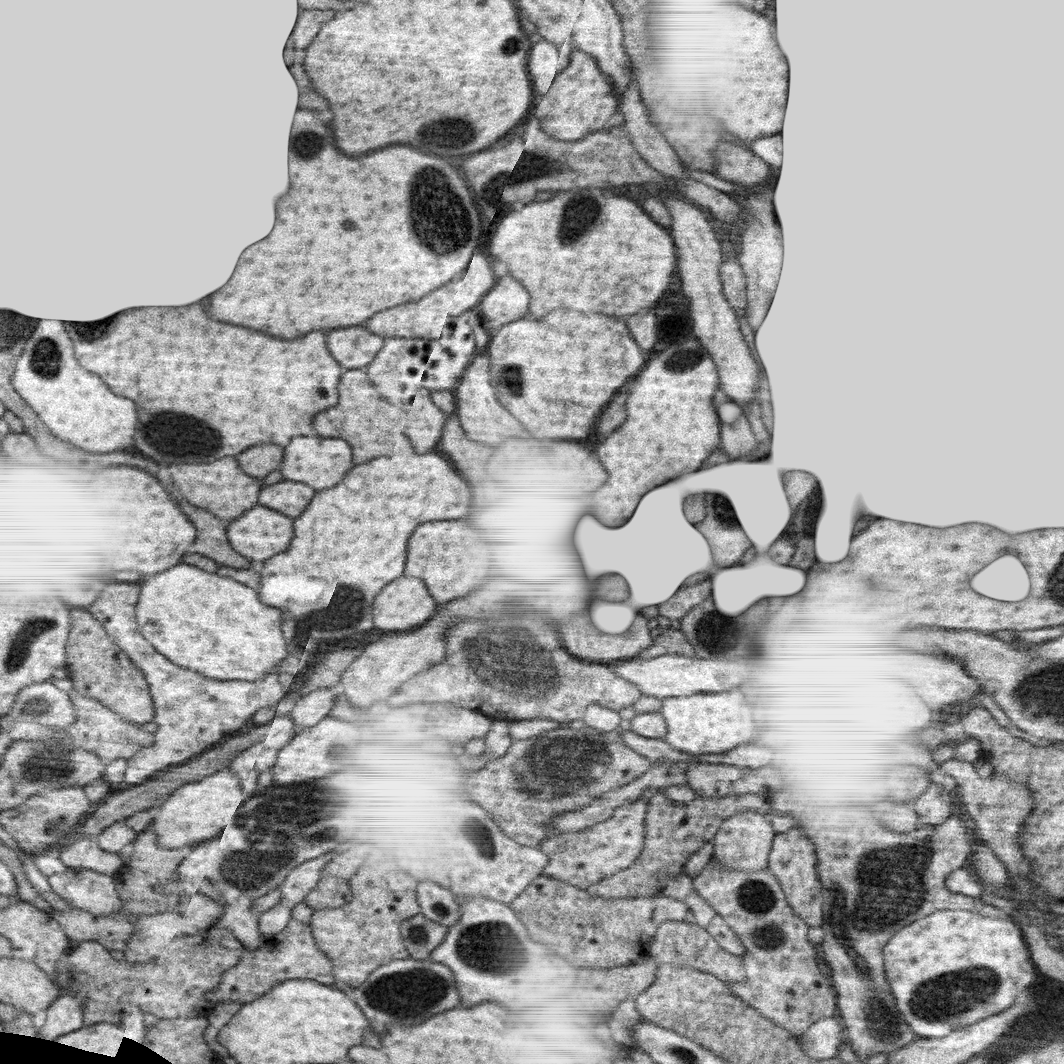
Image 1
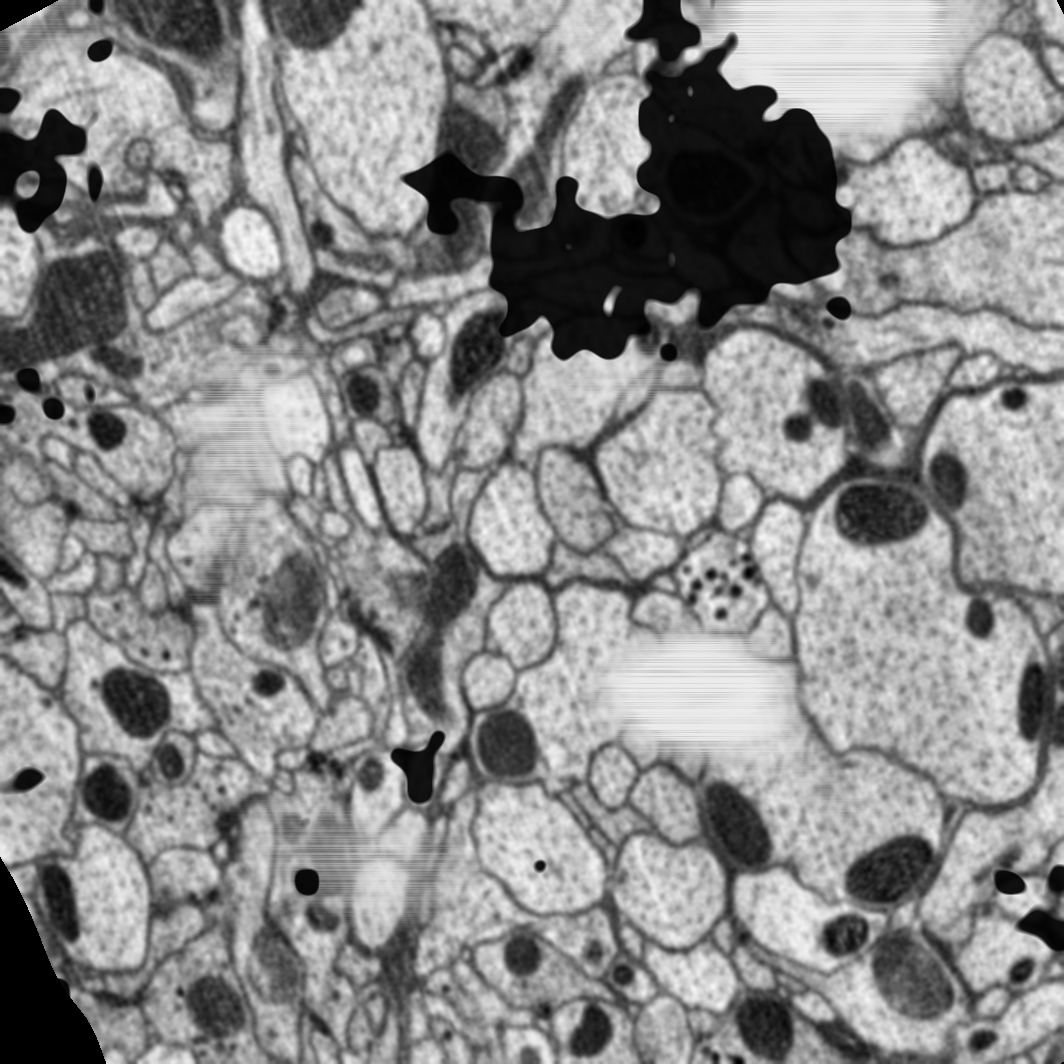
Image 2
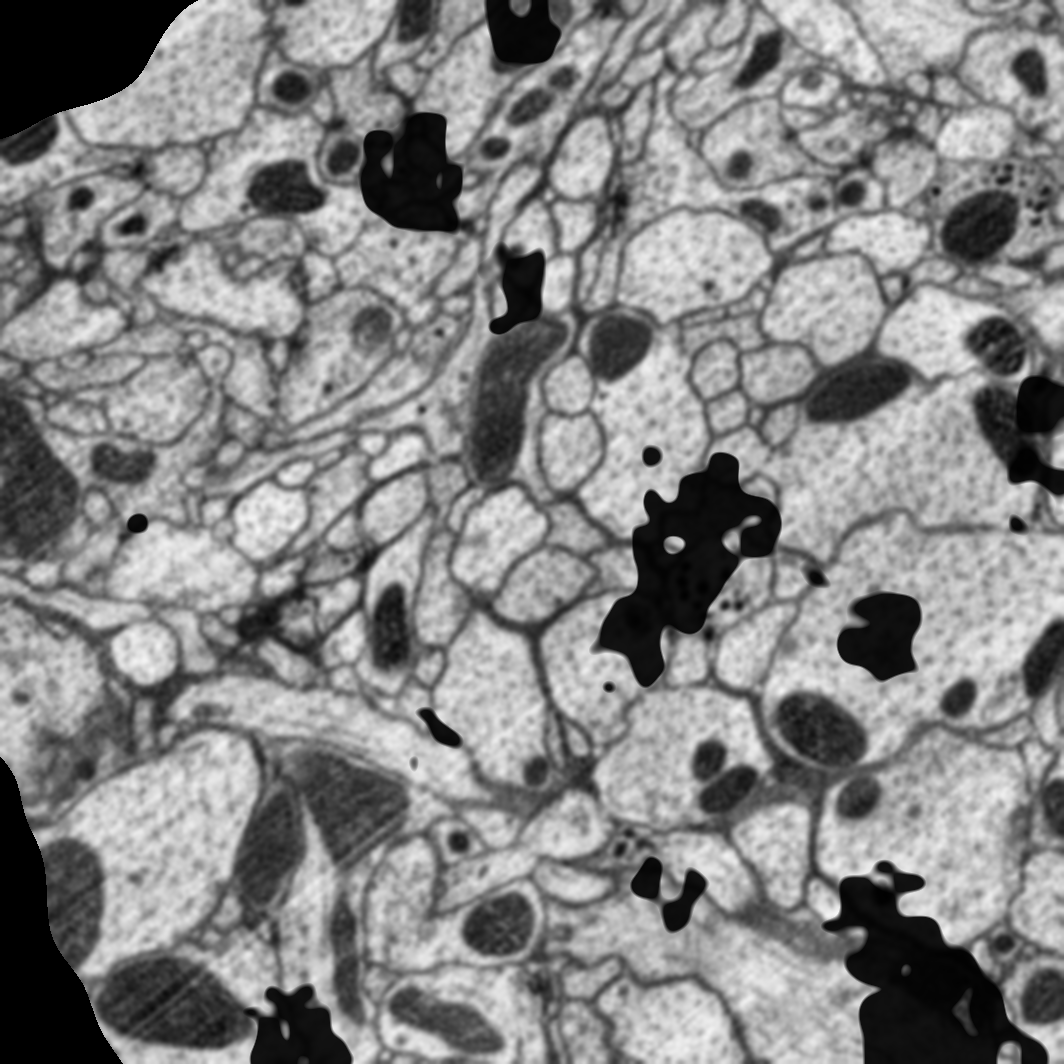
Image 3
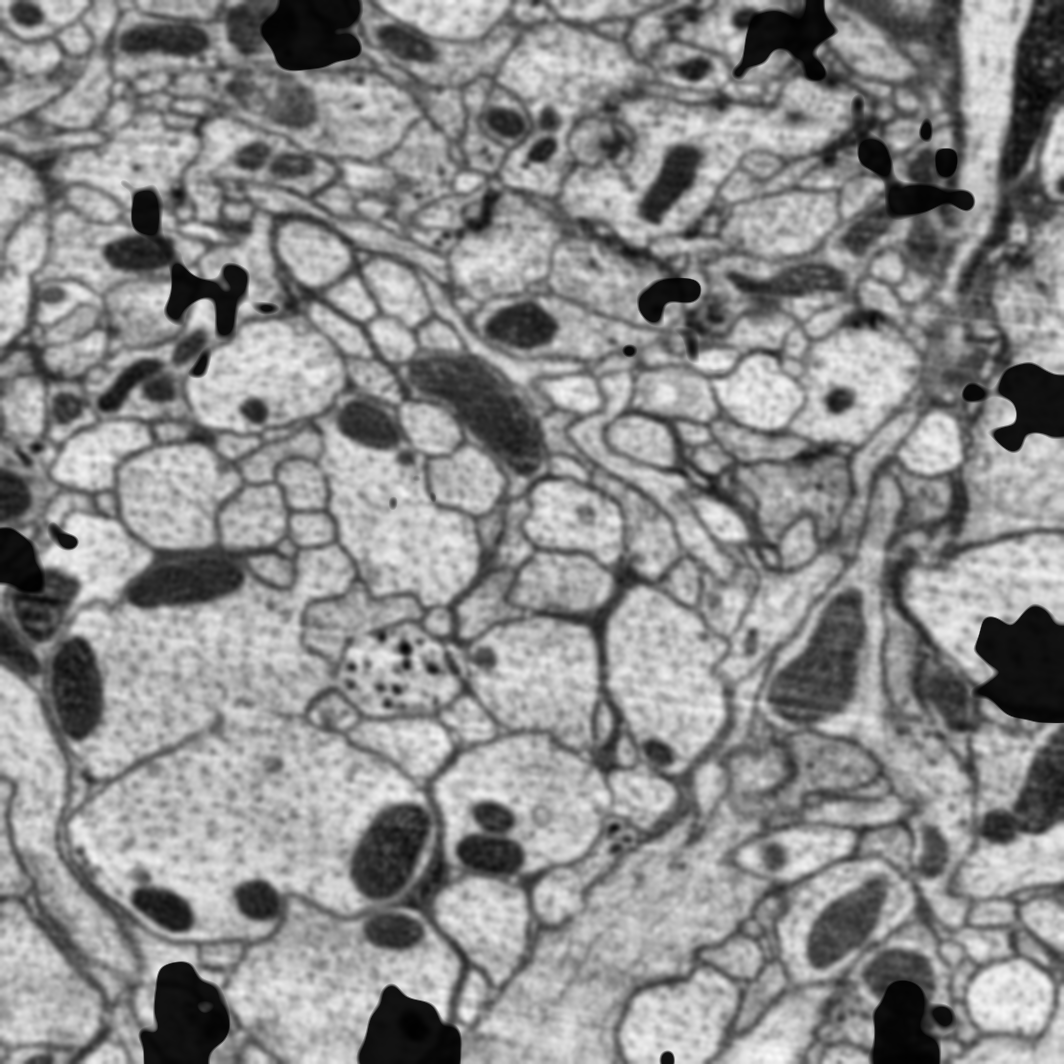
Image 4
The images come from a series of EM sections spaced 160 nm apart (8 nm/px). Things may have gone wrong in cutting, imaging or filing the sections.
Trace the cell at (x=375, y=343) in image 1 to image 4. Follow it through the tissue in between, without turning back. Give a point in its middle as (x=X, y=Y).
(x=331, y=712)

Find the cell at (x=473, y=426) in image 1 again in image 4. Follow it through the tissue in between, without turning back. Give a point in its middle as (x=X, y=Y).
(x=480, y=608)

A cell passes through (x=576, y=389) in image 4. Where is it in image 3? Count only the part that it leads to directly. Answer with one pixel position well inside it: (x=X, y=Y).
(x=407, y=449)

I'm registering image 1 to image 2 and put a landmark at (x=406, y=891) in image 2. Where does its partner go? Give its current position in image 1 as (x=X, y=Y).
(x=218, y=766)

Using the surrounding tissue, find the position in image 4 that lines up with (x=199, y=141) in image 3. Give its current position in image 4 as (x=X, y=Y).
(x=619, y=26)

